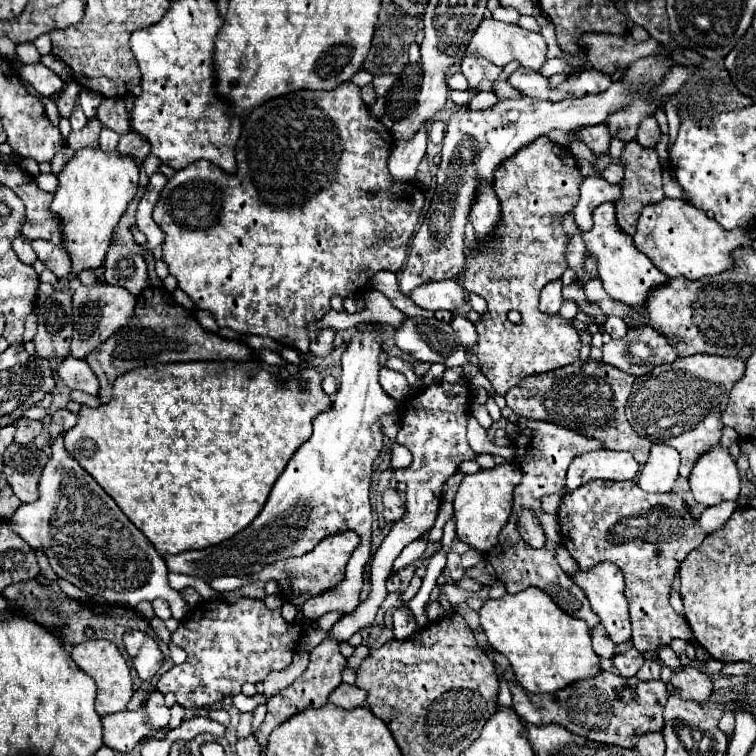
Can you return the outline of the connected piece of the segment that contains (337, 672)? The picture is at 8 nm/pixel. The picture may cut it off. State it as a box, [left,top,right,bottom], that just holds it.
[255,640,347,748]

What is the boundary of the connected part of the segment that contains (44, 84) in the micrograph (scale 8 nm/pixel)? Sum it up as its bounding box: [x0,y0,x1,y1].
[21,62,63,96]

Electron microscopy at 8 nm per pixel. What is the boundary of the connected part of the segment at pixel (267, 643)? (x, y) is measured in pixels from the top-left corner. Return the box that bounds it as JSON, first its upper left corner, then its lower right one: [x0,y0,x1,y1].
[157,598,301,708]

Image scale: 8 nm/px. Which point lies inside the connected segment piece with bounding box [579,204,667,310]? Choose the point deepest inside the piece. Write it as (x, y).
(627, 274)

